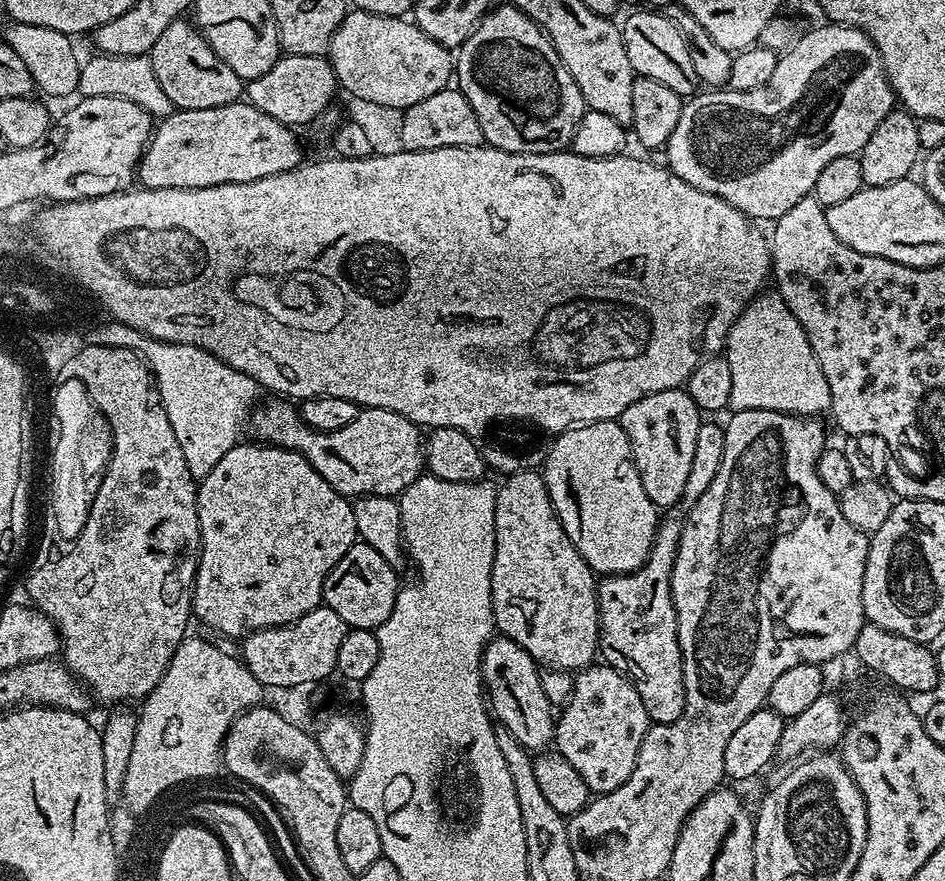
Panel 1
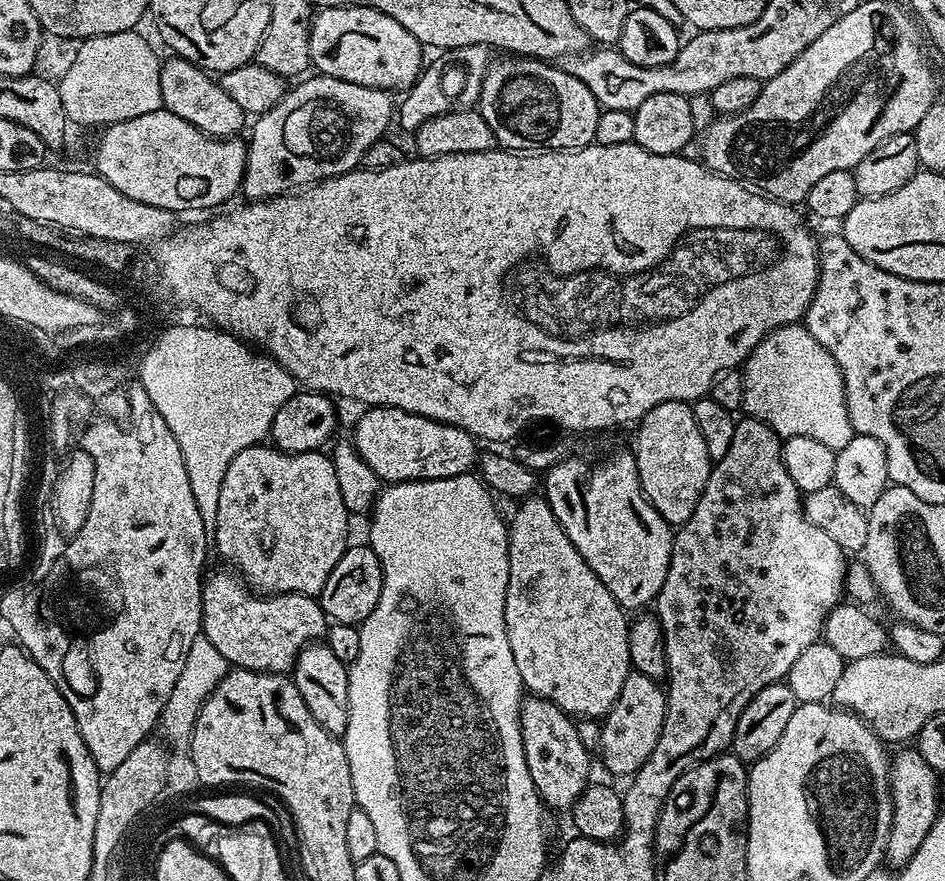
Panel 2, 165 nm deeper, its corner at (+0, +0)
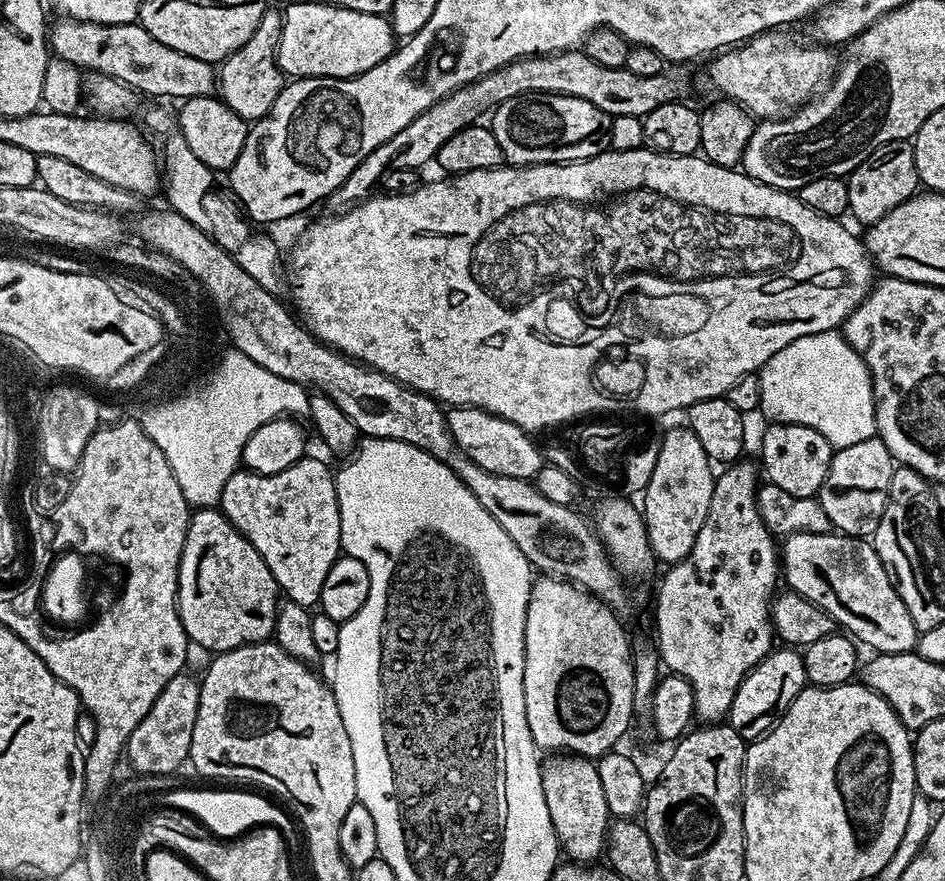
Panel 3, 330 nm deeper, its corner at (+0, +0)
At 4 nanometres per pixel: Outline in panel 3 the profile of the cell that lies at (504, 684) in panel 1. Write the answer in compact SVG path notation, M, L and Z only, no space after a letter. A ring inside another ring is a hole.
M556 754L542 764L542 794L546 794L546 806L550 809L550 822L554 822L556 841L563 855L572 862L596 862L606 848L610 817L606 797L602 795L601 779L591 759L571 754Z

